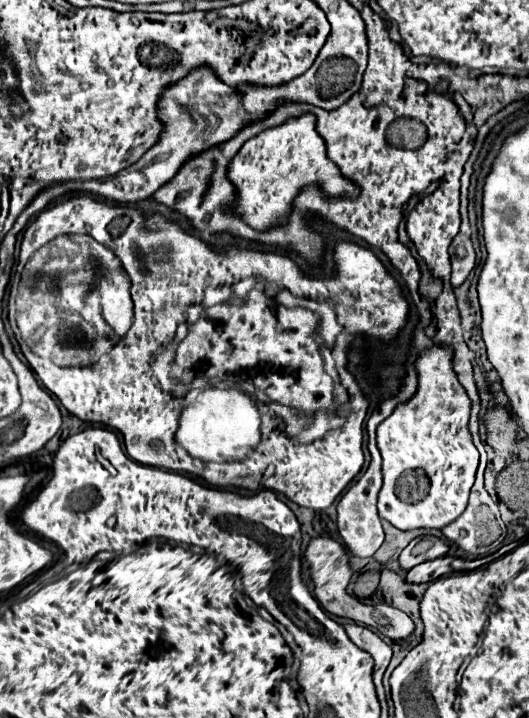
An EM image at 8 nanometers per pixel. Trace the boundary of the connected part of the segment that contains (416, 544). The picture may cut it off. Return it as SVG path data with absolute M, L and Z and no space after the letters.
M424 534L424 536L418 536L414 538L400 554L400 566L404 570L410 570L422 562L428 562L428 560L434 560L434 558L440 558L448 554L448 544L432 534Z

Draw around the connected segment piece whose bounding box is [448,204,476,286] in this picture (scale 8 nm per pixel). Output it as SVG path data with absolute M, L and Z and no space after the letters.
M462 204L462 224L460 224L460 232L454 236L448 252L450 252L450 262L452 262L452 286L460 286L466 276L470 274L470 270L476 266L476 254L472 248L472 240L470 240L470 224L466 218L466 208Z

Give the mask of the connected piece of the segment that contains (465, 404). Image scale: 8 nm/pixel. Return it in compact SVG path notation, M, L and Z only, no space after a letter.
M442 344L422 350L414 362L418 374L416 394L398 404L376 430L384 476L378 514L400 530L440 530L454 522L464 512L474 484L480 452L468 428L472 404L454 372L452 354L454 350Z

